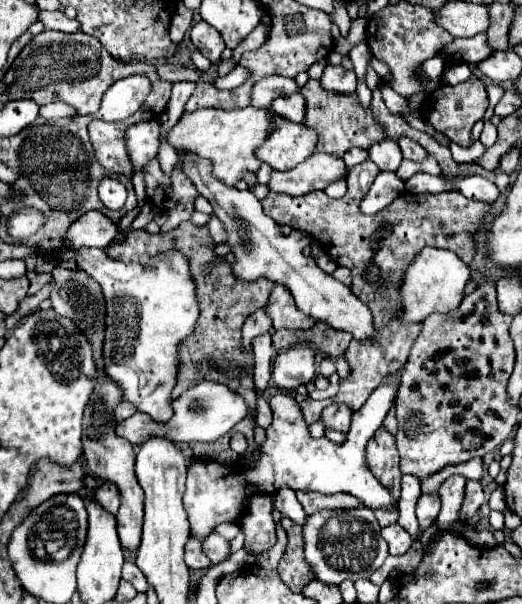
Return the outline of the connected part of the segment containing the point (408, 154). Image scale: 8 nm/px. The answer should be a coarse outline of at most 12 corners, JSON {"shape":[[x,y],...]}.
{"shape":[[402,136],[404,158],[420,162],[428,156],[418,142]]}

